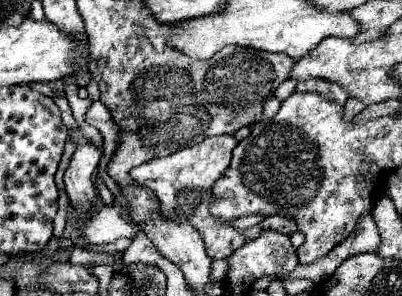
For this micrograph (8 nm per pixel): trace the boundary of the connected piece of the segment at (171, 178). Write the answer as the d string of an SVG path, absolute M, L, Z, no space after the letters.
M219 135L219 137L207 137L197 145L183 147L167 157L151 159L139 167L133 167L129 171L129 177L141 185L147 187L159 201L159 215L163 219L173 219L177 223L189 221L199 235L203 237L205 251L211 259L223 259L229 257L237 247L245 243L243 231L233 225L233 219L219 219L211 215L211 205L215 201L213 197L213 185L219 181L231 163L231 151L235 149L237 139L233 135Z

